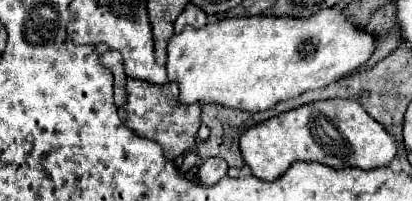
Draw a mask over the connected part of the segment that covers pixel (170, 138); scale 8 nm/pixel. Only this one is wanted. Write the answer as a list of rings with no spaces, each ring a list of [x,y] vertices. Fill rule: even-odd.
[[[129,78],[127,104],[119,108],[119,116],[125,122],[125,126],[143,138],[159,142],[169,160],[175,160],[179,154],[191,150],[197,138],[197,130],[201,126],[201,104],[181,104],[177,96],[179,96],[177,82],[167,82],[159,86],[159,84],[149,84],[143,80]]]

